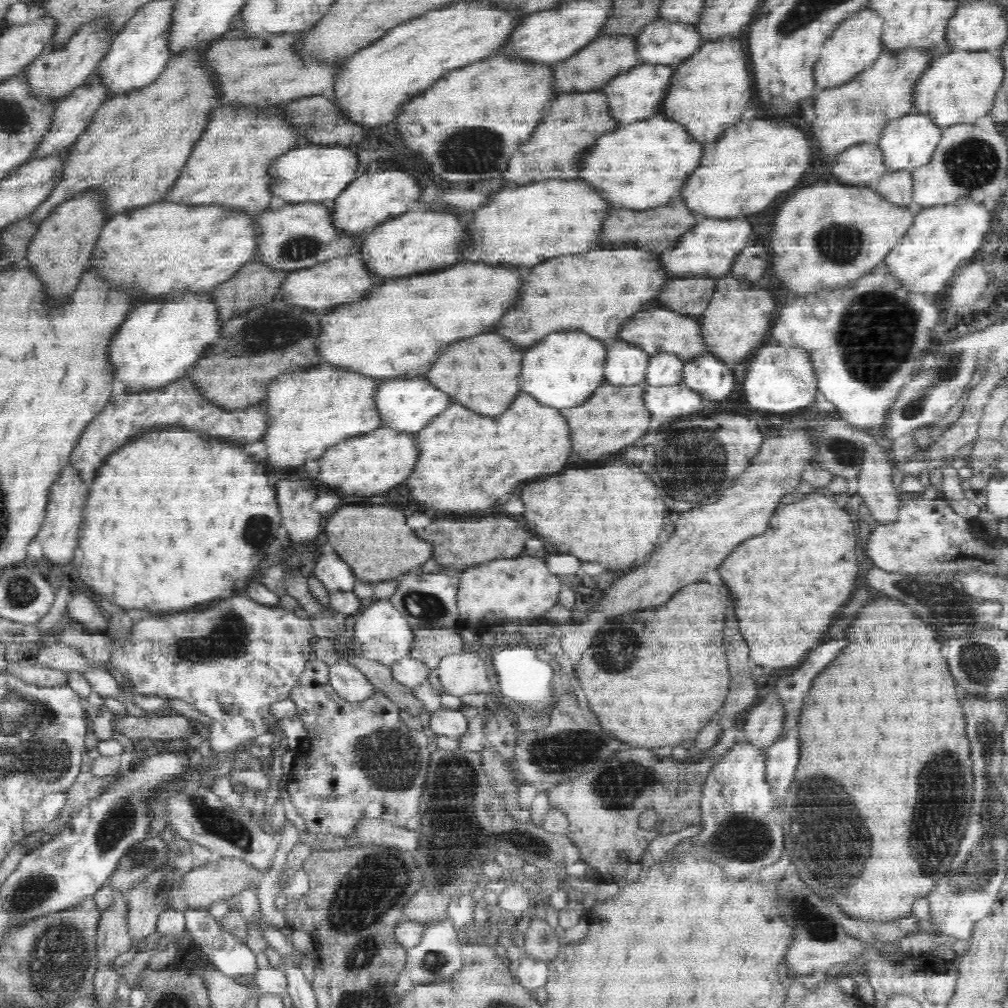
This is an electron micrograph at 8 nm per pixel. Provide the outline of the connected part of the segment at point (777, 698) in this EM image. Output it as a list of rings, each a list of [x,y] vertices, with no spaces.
[[[774,689],[762,699],[762,702],[749,708],[743,726],[747,740],[766,747],[774,744],[782,733],[786,716],[781,694]]]

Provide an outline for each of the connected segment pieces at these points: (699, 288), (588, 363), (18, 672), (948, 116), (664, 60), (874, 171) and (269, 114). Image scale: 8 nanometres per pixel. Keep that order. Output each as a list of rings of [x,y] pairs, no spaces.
[[[707,275],[666,278],[656,294],[656,302],[672,312],[697,319],[708,307],[715,278]]]
[[[558,331],[529,345],[523,352],[518,384],[522,392],[534,396],[540,404],[556,409],[572,408],[586,400],[603,383],[606,351],[602,341],[580,331]]]
[[[42,639],[28,644],[28,650],[20,650],[20,660],[10,665],[10,673],[26,685],[57,687],[68,685],[68,672],[38,663],[38,654],[44,648]]]
[[[943,49],[931,56],[931,60],[922,74],[914,82],[912,112],[928,117],[941,130],[960,122],[976,123],[982,121],[986,112],[992,108],[993,99],[998,93],[1004,78],[1004,69],[997,51],[958,51]]]
[[[662,17],[647,24],[633,40],[640,63],[672,68],[693,56],[703,45],[691,24],[674,23]]]
[[[874,144],[848,148],[838,156],[838,162],[835,164],[832,174],[842,184],[858,182],[858,186],[864,186],[888,171],[882,159],[882,152]]]
[[[216,106],[209,113],[209,120],[202,128],[202,134],[194,142],[190,156],[185,166],[180,171],[178,180],[164,192],[161,200],[178,202],[178,204],[192,205],[195,207],[214,206],[222,207],[232,213],[242,213],[249,217],[260,213],[267,208],[273,198],[268,191],[268,169],[273,159],[299,144],[296,135],[288,129],[284,119],[278,117],[276,109],[264,108],[263,110],[250,110],[247,108]]]

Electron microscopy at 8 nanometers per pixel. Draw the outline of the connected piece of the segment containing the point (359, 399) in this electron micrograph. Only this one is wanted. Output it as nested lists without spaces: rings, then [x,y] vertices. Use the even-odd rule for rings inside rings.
[[[321,364],[316,370],[294,371],[281,373],[273,377],[266,398],[262,402],[262,408],[268,414],[266,428],[260,436],[262,444],[266,446],[266,460],[276,468],[291,468],[296,470],[306,460],[316,460],[322,456],[322,452],[330,446],[336,446],[338,442],[344,442],[350,436],[369,433],[380,428],[380,417],[374,409],[370,394],[376,382],[370,377],[342,371],[330,365]]]

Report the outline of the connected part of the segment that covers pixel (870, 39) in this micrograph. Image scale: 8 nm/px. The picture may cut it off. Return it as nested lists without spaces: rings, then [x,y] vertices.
[[[860,10],[838,22],[836,28],[820,47],[818,61],[814,64],[817,89],[834,88],[850,82],[857,74],[865,71],[882,55],[882,18],[870,10]]]

